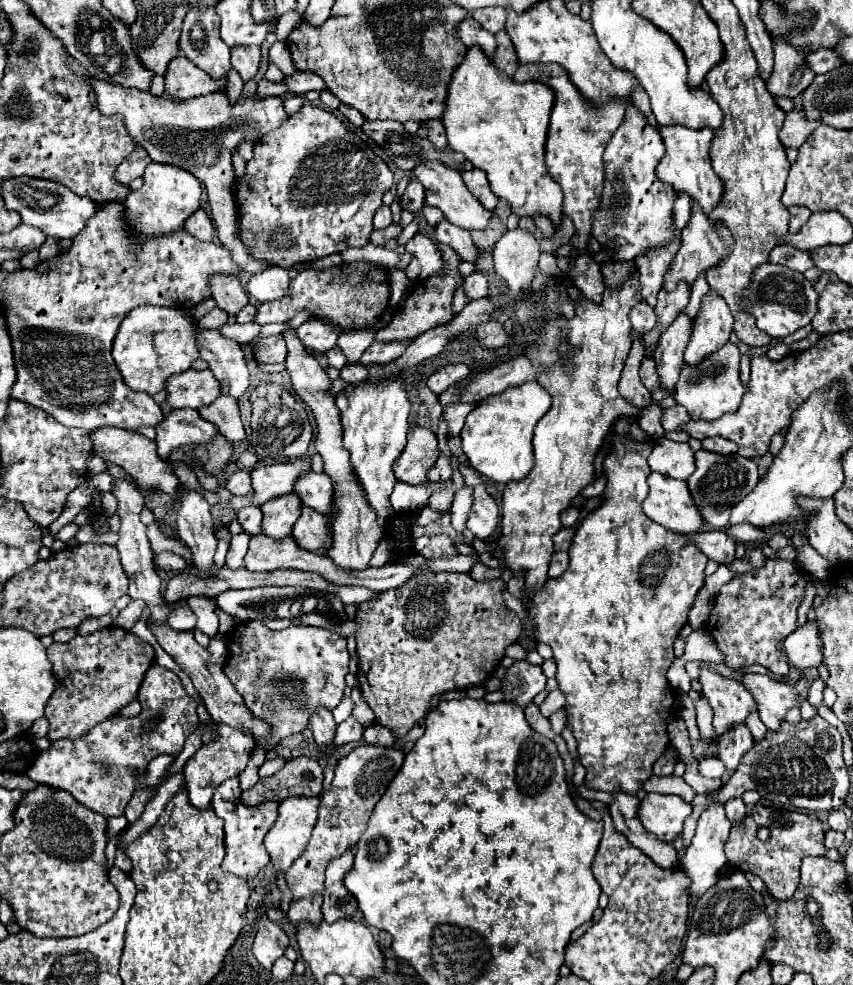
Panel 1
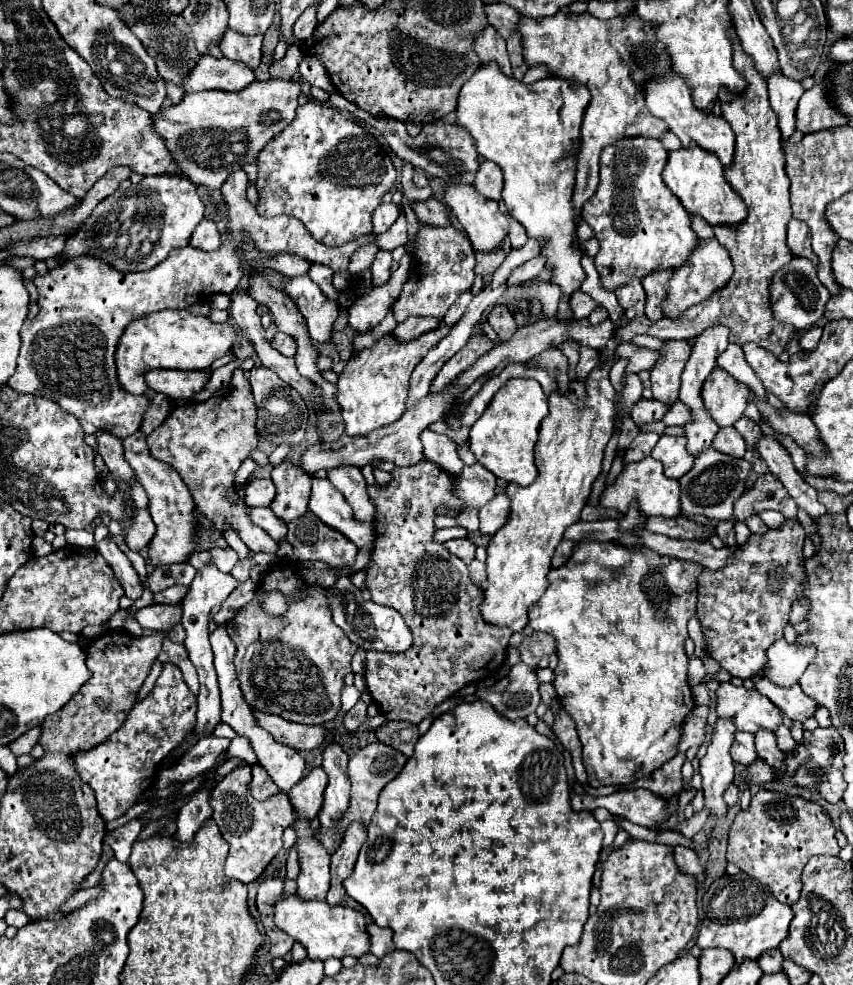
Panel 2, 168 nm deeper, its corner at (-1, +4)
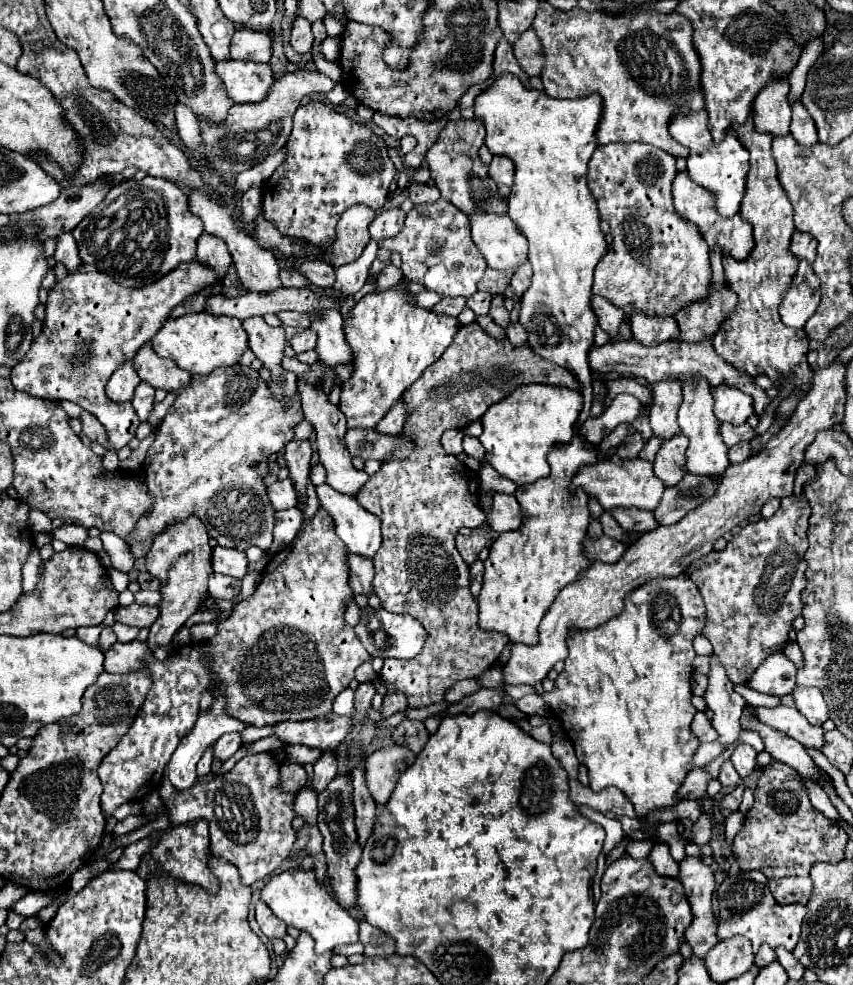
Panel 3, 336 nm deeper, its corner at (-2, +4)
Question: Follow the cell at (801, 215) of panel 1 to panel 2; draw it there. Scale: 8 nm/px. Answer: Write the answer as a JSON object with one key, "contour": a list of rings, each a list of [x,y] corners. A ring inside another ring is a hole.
{"contour":[[[791,218],[787,226],[787,244],[795,256],[803,256],[811,262],[817,262],[817,256],[811,250],[811,230],[809,226],[805,226],[805,222]]]}

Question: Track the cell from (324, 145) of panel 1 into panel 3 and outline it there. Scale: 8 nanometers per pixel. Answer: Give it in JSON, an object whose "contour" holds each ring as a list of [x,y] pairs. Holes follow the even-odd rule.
{"contour":[[[312,100],[300,106],[294,114],[294,128],[286,142],[286,162],[264,182],[262,186],[262,210],[268,220],[286,236],[306,238],[314,246],[328,246],[334,240],[336,224],[340,216],[354,204],[366,204],[372,210],[382,210],[388,200],[388,186],[396,174],[396,168],[388,156],[386,142],[376,136],[368,126],[354,122],[346,114],[334,110],[324,102]]]}

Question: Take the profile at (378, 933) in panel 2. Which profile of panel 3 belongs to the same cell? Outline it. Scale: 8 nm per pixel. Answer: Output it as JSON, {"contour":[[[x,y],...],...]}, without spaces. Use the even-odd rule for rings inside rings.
{"contour":[[[368,922],[360,924],[360,942],[364,944],[366,958],[388,958],[396,954],[394,940],[378,928],[372,928]]]}

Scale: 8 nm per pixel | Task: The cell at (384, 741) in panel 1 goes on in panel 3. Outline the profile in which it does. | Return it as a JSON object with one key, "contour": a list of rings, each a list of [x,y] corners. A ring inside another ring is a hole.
{"contour":[[[404,720],[404,722],[396,728],[394,742],[396,742],[396,744],[402,744],[402,746],[406,746],[408,750],[412,750],[414,754],[418,754],[418,752],[426,746],[428,738],[430,738],[430,734],[428,734],[424,722]]]}

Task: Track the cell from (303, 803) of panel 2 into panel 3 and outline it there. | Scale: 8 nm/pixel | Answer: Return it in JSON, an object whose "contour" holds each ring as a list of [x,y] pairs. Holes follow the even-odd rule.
{"contour":[[[324,750],[318,762],[314,764],[314,778],[312,778],[312,788],[316,792],[322,792],[332,778],[336,776],[336,752],[334,750]]]}

